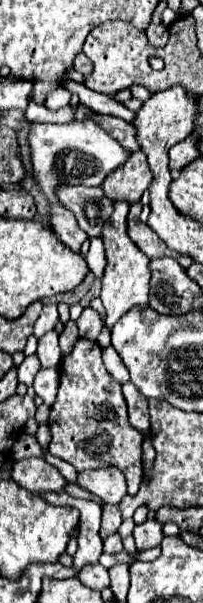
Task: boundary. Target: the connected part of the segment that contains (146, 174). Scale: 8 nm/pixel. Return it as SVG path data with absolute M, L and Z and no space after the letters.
M139 150L133 152L123 170L115 170L107 182L103 182L103 190L111 200L125 200L129 204L139 202L143 192L149 190L153 182L153 174L147 164L147 156Z

